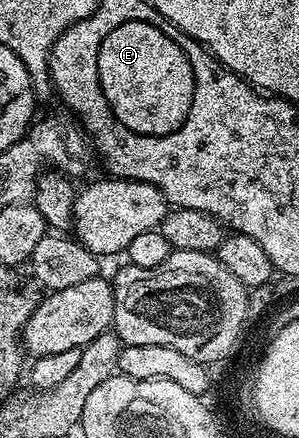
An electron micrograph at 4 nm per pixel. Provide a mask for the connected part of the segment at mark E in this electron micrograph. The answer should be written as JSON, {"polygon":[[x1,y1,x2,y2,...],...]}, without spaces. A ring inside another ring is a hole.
{"polygon":[[138,20,119,24,119,28,111,28,111,32,107,32,107,36,101,39,97,63,103,96,118,120,131,132,158,138,175,132,187,120,195,92,195,76,180,41,164,34,159,27,152,26,153,24,149,20]]}

